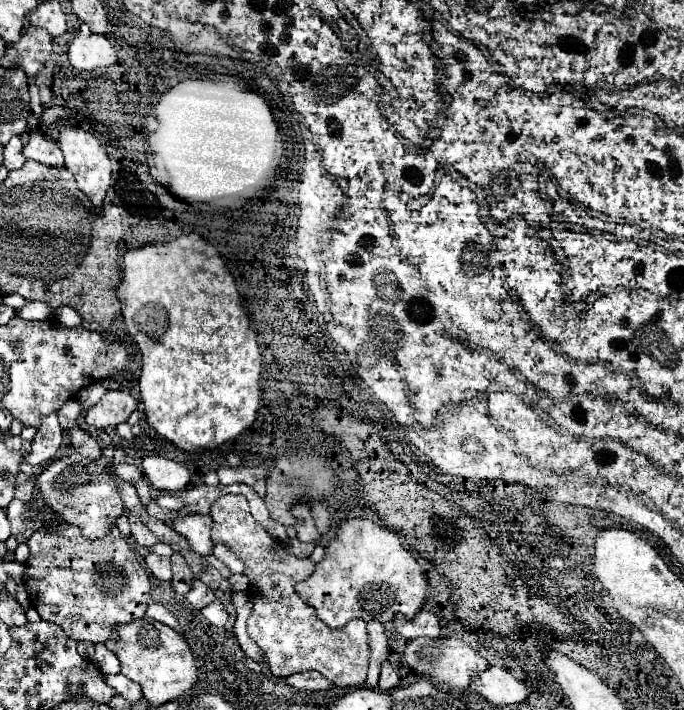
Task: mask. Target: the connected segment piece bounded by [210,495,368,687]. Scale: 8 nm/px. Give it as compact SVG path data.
M226 495L220 497L218 501L214 501L212 505L212 541L214 543L224 543L230 545L230 549L234 551L236 557L242 557L242 561L246 563L244 575L250 581L250 599L254 603L252 613L248 617L248 635L250 639L262 649L264 655L264 663L270 667L274 677L288 677L292 673L298 671L318 671L322 673L326 679L330 679L332 683L336 683L338 687L362 687L366 683L366 669L368 669L368 635L366 635L366 621L362 619L354 619L348 625L344 625L342 629L330 629L328 625L324 625L314 609L310 605L306 605L294 591L294 585L302 579L306 579L312 571L314 571L314 563L310 559L298 559L294 555L290 555L280 541L272 539L268 535L268 531L254 521L254 517L250 515L248 509L248 501L244 495Z

